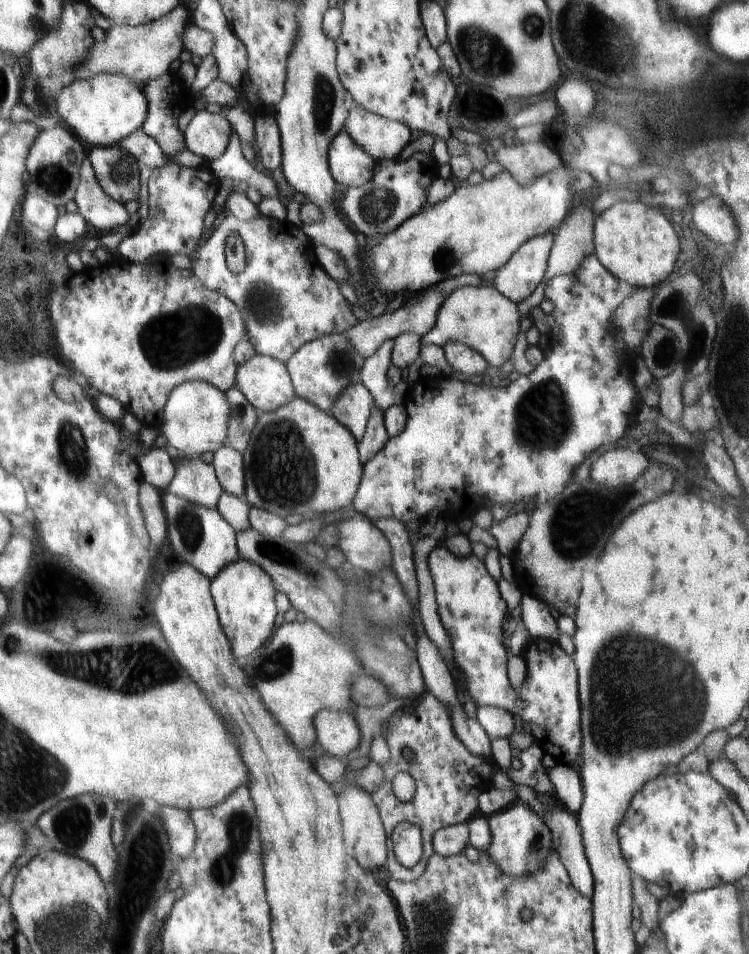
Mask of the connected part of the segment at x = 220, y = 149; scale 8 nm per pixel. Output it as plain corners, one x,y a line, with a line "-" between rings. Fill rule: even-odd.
206,109
191,120
185,133
189,150
203,156
208,164
227,151
236,134
223,112
212,113

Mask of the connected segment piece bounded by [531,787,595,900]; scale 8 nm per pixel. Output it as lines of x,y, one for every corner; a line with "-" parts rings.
533,787
531,791
543,806
541,816
551,829
554,837
554,852
563,861
564,868
571,877
571,883
585,897
590,900
594,892
594,875
592,874
588,859
585,855
581,828
576,816
566,811
564,807
558,808
550,800
552,794
540,794

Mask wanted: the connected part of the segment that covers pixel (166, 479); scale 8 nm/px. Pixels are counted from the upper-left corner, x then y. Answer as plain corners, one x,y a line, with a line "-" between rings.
152,447
148,454
137,458
137,465
145,482
153,484
163,492
168,492
177,477
176,460
165,448

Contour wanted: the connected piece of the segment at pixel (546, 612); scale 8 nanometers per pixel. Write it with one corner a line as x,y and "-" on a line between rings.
523,593
521,596
521,618
531,638
556,640
560,635
555,612
542,600

